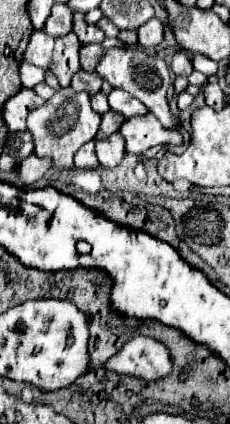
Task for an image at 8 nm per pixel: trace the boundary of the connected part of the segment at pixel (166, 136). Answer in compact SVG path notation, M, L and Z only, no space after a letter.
M151 113L141 117L129 117L119 133L127 143L127 153L141 155L153 145L181 145L183 137L175 129L165 129Z

